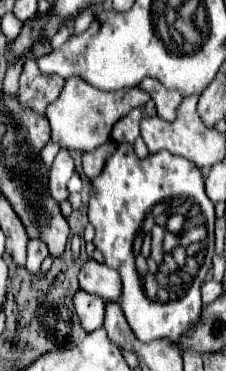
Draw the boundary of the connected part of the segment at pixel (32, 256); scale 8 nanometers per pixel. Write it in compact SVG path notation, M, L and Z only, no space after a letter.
M33 239L27 243L27 263L25 263L25 269L31 271L31 273L39 273L39 267L41 267L41 261L49 255L49 251L45 249L45 243Z

